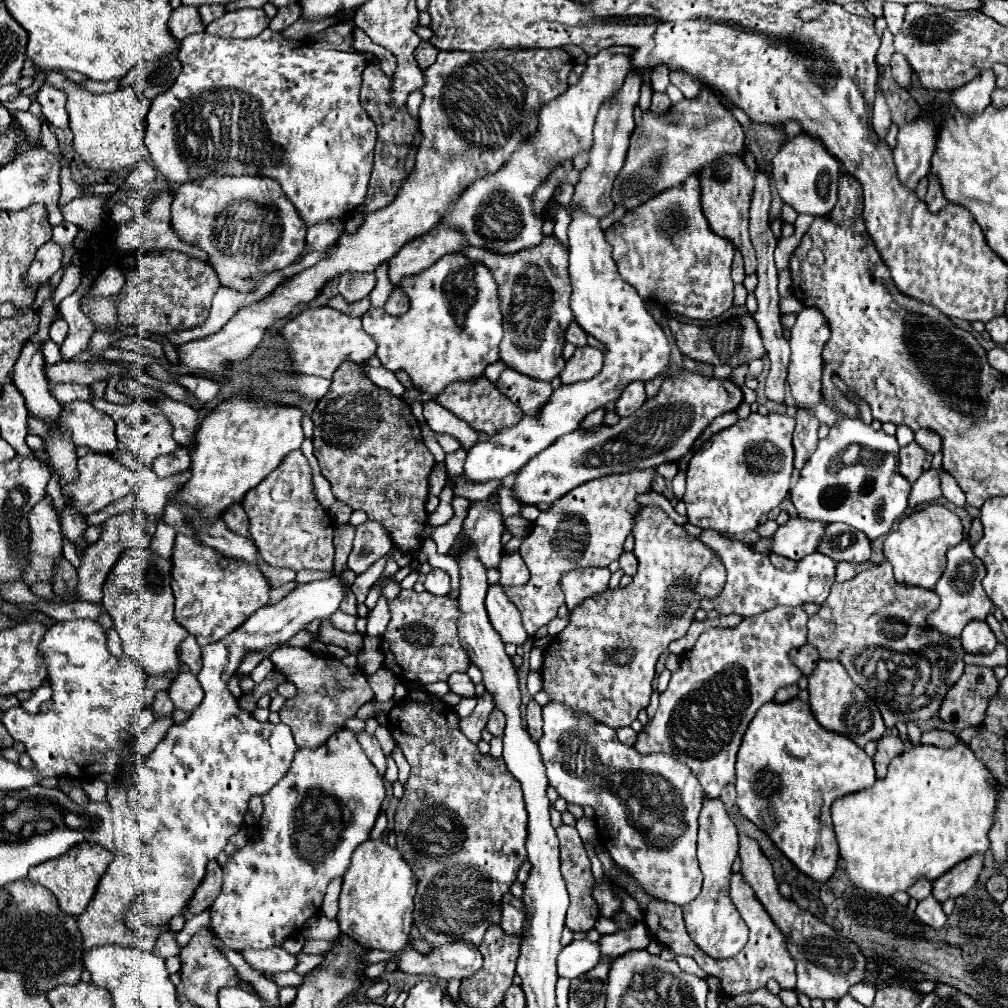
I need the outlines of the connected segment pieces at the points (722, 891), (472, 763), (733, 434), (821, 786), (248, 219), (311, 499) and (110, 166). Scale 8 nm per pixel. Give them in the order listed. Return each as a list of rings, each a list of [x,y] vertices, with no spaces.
[[[707,798],[699,814],[699,838],[697,838],[697,858],[703,872],[703,888],[699,896],[683,906],[683,920],[687,934],[693,942],[713,958],[733,958],[747,944],[747,924],[739,916],[737,908],[729,898],[729,878],[731,866],[737,858],[739,842],[737,828],[725,812],[723,802]]]
[[[409,690],[409,694],[397,702],[391,712],[387,714],[387,728],[395,740],[395,744],[403,750],[405,760],[411,766],[411,776],[409,782],[405,786],[405,794],[399,800],[399,808],[395,812],[395,836],[397,836],[397,850],[403,854],[403,858],[409,862],[409,866],[413,868],[413,874],[417,878],[417,892],[415,892],[415,910],[413,910],[413,920],[415,926],[421,934],[421,938],[425,938],[429,944],[433,946],[441,946],[441,944],[449,944],[451,940],[467,940],[471,944],[479,944],[483,940],[485,930],[491,924],[499,924],[501,920],[501,898],[503,894],[509,892],[511,884],[517,878],[517,870],[519,866],[527,860],[527,852],[525,852],[525,838],[527,838],[527,810],[523,806],[523,792],[521,792],[521,784],[519,780],[515,780],[511,776],[511,772],[507,770],[503,758],[495,760],[491,756],[483,756],[477,750],[477,744],[471,744],[471,740],[467,740],[463,736],[463,732],[459,732],[459,716],[455,712],[453,706],[445,704],[441,698],[425,692],[425,690]]]
[[[759,412],[751,414],[747,420],[739,420],[735,426],[717,432],[699,448],[693,458],[689,460],[687,468],[687,490],[685,490],[685,504],[687,504],[687,520],[701,530],[715,530],[723,536],[737,536],[749,530],[755,530],[763,516],[769,510],[777,508],[789,494],[789,480],[793,472],[793,434],[795,418],[787,414],[767,414],[761,416]]]
[[[795,698],[785,704],[769,702],[755,714],[737,752],[735,772],[739,812],[759,826],[797,870],[817,882],[827,882],[835,874],[839,862],[839,846],[833,834],[829,808],[837,798],[867,790],[875,784],[873,760],[853,740],[823,730],[813,718],[809,704]]]
[[[221,176],[215,178],[213,184],[205,182],[185,182],[175,192],[175,200],[171,204],[171,228],[173,232],[187,244],[201,248],[207,254],[207,264],[215,270],[221,286],[237,290],[237,292],[253,292],[255,278],[285,268],[293,264],[305,248],[307,226],[295,212],[295,206],[287,202],[287,198],[277,190],[273,182],[273,196],[267,196],[261,190],[261,176]]]
[[[301,450],[289,452],[279,468],[263,478],[243,498],[243,510],[249,516],[249,534],[255,540],[263,560],[279,568],[333,570],[333,528],[327,510],[313,494],[311,466]]]
[[[47,72],[45,84],[51,84],[67,92],[69,126],[71,126],[71,132],[75,134],[73,148],[91,170],[119,172],[123,168],[137,164],[139,160],[149,160],[149,152],[145,146],[145,124],[147,124],[149,102],[147,100],[141,102],[135,88],[127,86],[111,94],[91,94],[79,88],[75,82],[69,82],[59,72]]]

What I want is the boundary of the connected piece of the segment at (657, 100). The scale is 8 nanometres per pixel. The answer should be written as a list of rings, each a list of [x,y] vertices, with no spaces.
[[[655,92],[653,94],[653,102],[651,102],[651,112],[655,112],[655,116],[657,114],[663,114],[663,112],[667,112],[671,108],[671,102],[669,102],[669,98],[667,98],[667,94],[659,94],[659,92]]]

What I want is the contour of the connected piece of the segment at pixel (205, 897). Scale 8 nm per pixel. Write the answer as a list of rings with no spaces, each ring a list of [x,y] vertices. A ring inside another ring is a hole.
[[[213,860],[211,864],[207,864],[207,874],[183,914],[191,916],[191,914],[199,914],[199,912],[207,910],[215,902],[215,898],[219,896],[221,886],[223,886],[223,868]]]

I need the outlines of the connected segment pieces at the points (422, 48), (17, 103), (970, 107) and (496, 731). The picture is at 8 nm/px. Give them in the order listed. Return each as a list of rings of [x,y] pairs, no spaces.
[[[421,42],[419,48],[415,48],[415,60],[417,60],[417,64],[419,64],[421,70],[425,70],[427,66],[431,66],[435,62],[437,54],[439,54],[439,50],[431,42]]]
[[[19,95],[15,100],[10,102],[1,102],[10,112],[27,111],[31,105],[31,99],[25,95]]]
[[[987,68],[975,76],[969,84],[957,88],[951,92],[951,102],[957,106],[963,114],[979,114],[985,110],[985,106],[991,104],[991,92],[995,90],[995,76],[993,70]]]
[[[493,710],[491,716],[489,716],[489,722],[487,722],[487,730],[493,734],[493,736],[503,736],[503,728],[505,728],[505,716],[501,710]]]

